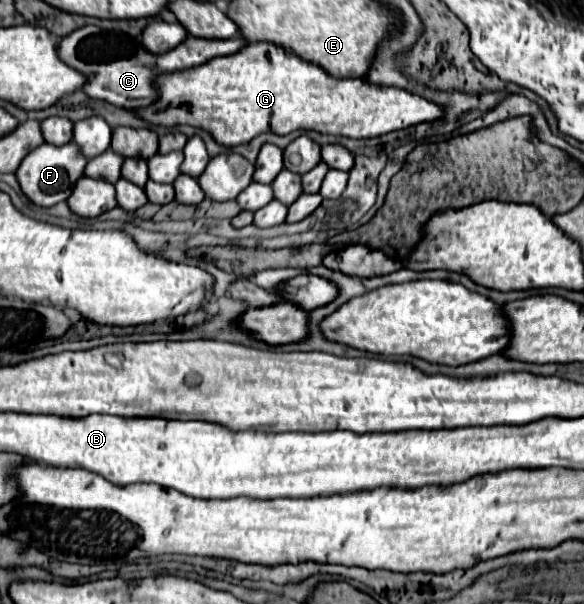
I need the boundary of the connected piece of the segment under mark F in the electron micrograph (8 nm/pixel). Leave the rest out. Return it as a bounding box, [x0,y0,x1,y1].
[16,141,88,207]

